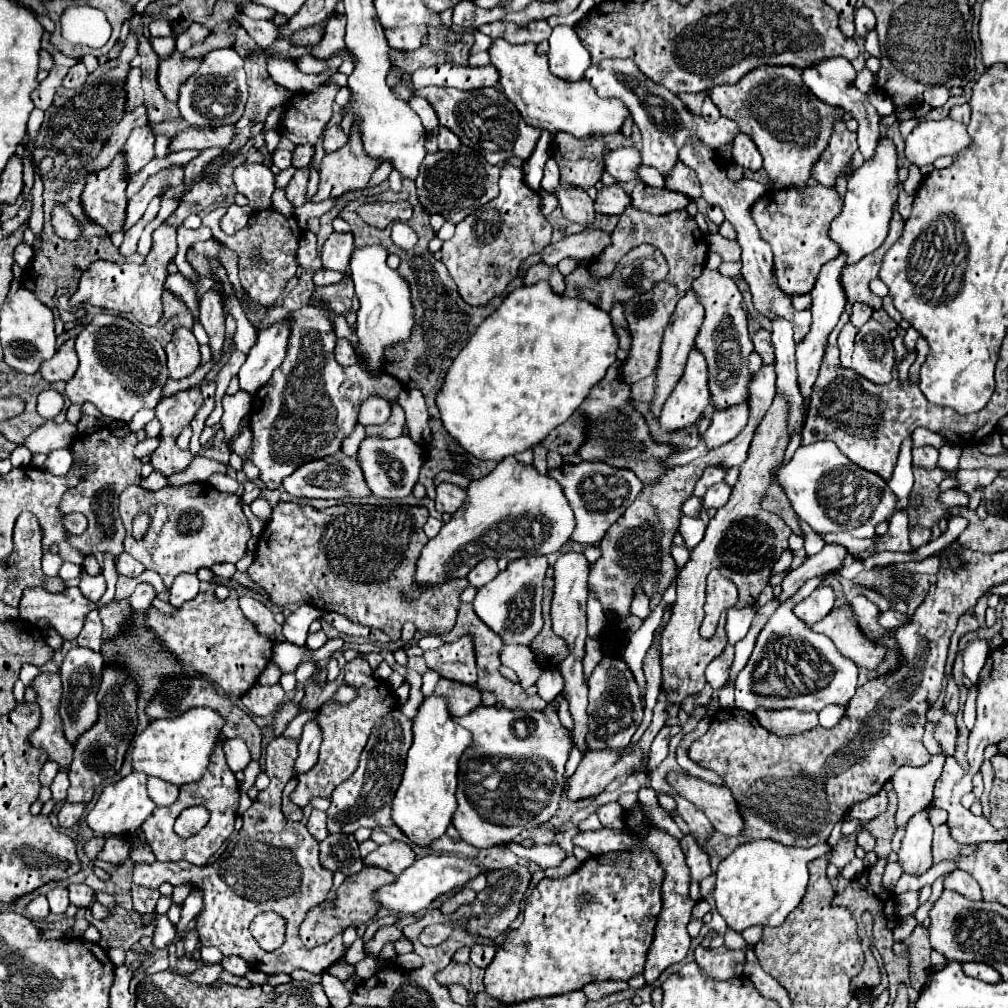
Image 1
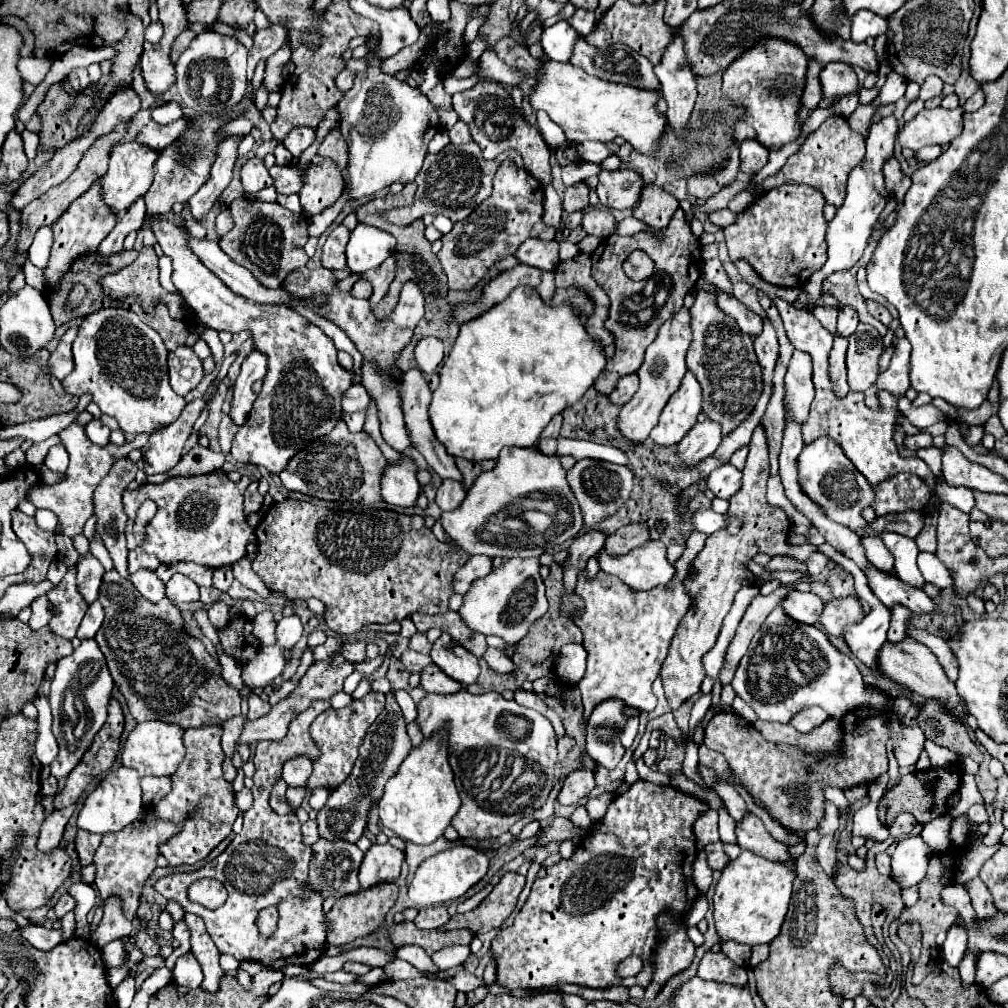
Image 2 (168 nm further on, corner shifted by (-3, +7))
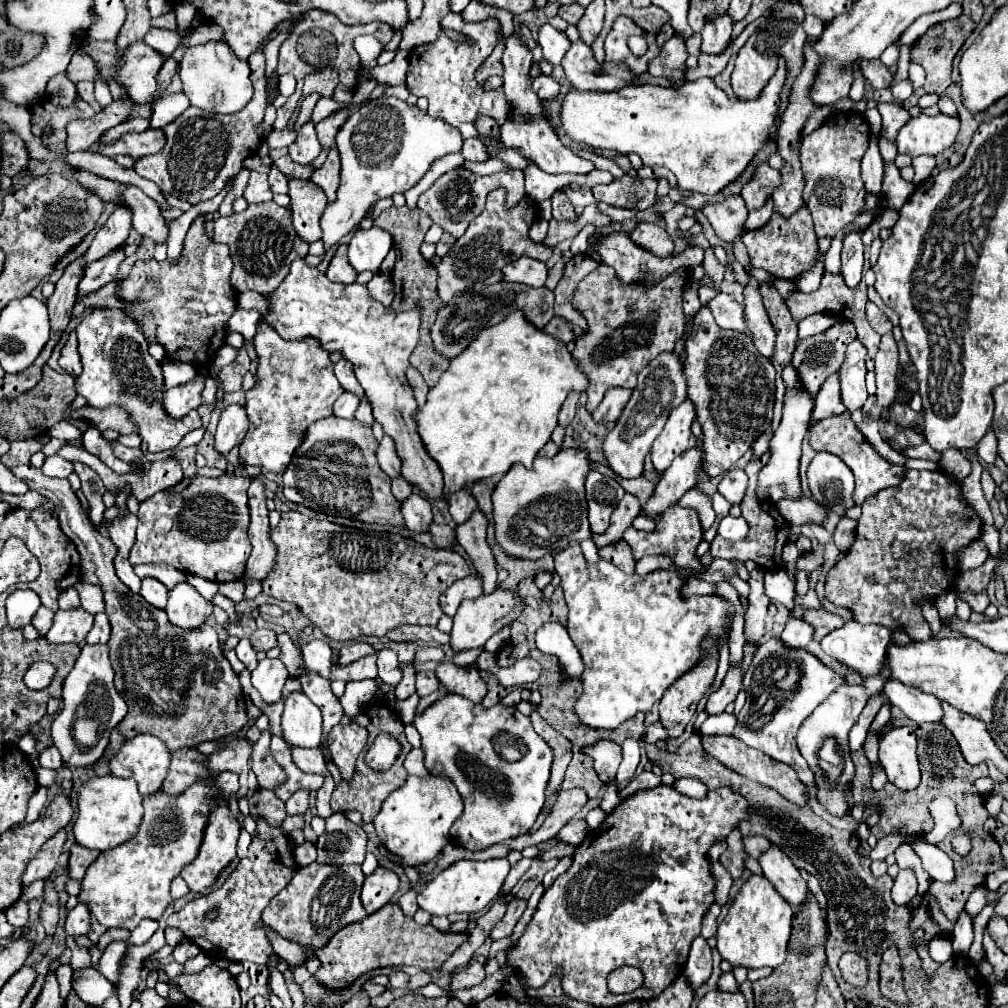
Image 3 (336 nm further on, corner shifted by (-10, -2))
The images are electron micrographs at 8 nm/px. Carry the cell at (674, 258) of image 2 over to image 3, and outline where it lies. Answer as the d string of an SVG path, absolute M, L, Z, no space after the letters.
M601 264L591 272L591 276L587 276L587 280L579 282L573 304L587 318L589 330L585 336L575 338L573 356L589 376L589 412L599 406L609 388L635 388L639 370L659 356L659 352L673 350L685 328L683 290L689 282L689 274L689 268L677 268L667 278L651 286L643 282L625 284L613 268Z

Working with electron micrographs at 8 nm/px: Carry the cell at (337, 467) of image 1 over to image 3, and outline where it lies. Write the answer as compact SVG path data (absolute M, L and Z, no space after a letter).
M337 416L317 420L307 430L295 460L287 466L287 474L283 474L285 498L325 514L359 518L369 524L403 526L399 500L391 494L391 478L379 468L375 456L377 446L371 428L361 426L357 420Z

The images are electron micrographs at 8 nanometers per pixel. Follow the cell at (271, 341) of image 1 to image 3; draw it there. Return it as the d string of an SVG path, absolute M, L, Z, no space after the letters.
M231 404L229 408L223 408L221 420L215 432L215 450L221 454L229 452L245 438L247 428L249 428L249 416L245 406Z

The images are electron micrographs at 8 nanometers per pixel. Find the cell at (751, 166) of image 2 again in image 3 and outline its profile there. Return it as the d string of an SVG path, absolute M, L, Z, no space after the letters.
M767 162L757 166L753 178L743 186L743 200L747 202L747 208L761 208L761 204L767 200L767 196L771 196L773 188L779 186L779 170L771 168Z

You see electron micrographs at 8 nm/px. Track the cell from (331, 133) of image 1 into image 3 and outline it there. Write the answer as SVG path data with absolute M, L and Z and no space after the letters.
M331 148L329 150L329 156L327 160L323 162L321 168L317 168L311 176L311 180L315 184L319 184L325 192L327 192L327 198L329 202L335 200L337 196L337 188L339 188L339 174L341 174L341 160L339 160L339 150L337 148Z

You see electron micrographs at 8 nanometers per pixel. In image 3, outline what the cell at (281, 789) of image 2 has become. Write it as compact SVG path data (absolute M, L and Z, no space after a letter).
M257 790L249 798L249 812L253 816L263 816L273 826L281 826L287 816L285 802L279 800L271 790Z

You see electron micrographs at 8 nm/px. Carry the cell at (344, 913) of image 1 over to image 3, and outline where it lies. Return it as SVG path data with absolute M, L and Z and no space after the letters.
M389 902L377 912L369 914L365 920L341 928L323 948L315 952L323 963L315 978L327 984L329 988L347 988L361 974L379 966L405 964L417 966L421 970L439 970L441 964L467 940L469 940L467 934L459 932L443 934L431 926L419 926L417 930L417 922L413 918L405 918L403 910L397 904Z

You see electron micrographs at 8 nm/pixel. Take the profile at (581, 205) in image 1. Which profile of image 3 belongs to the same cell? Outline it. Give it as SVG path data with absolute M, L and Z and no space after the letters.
M617 230L617 232L611 232L607 236L601 236L597 252L599 252L603 264L609 264L609 266L615 268L615 272L619 272L621 280L641 280L643 276L647 276L649 270L655 272L655 276L667 276L667 272L673 272L675 268L681 268L683 264L687 264L689 268L693 268L693 266L699 266L703 262L703 248L699 248L699 246L687 248L687 250L683 250L677 256L665 256L665 258L661 258L661 256L655 256L653 252L645 250L643 246L635 244L631 240L631 236L627 232L623 232L623 230Z

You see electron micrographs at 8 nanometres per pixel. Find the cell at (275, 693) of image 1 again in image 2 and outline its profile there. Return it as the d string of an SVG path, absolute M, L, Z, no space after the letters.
M250 695L250 699L248 699L248 719L258 719L258 717L262 717L262 715L266 715L268 711L270 711L270 703L266 703L266 701L262 701L258 695Z

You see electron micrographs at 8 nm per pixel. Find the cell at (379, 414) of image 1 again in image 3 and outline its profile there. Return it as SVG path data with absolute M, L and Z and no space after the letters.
M345 392L345 394L339 396L339 400L335 402L333 412L335 412L335 416L339 416L339 418L351 420L351 418L355 418L355 412L357 412L357 408L359 408L359 402L361 402L359 396L355 396L355 394L351 394L351 392Z

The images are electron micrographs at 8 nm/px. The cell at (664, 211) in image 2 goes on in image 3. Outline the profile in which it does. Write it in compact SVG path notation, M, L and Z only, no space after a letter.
M637 222L637 226L631 232L631 240L643 244L645 248L651 248L651 252L659 256L671 256L675 246L673 236L653 222Z

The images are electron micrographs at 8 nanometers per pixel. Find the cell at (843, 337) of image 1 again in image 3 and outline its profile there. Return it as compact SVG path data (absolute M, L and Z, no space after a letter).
M839 372L831 374L825 384L821 386L821 390L815 396L815 408L813 408L813 420L821 420L821 418L829 418L835 414L843 414L845 412L845 404L841 400L841 384L839 384Z

